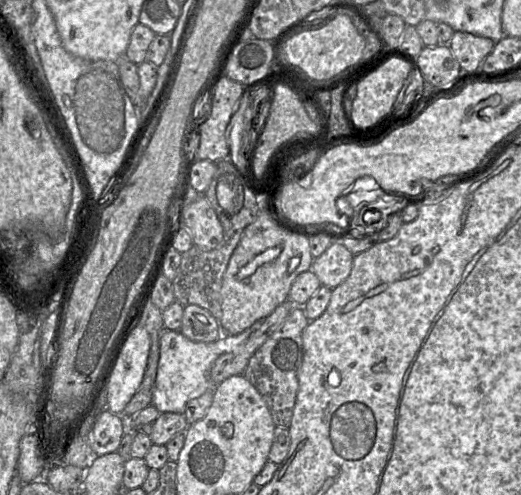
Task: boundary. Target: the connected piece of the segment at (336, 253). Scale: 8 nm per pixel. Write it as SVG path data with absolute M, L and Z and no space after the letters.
M340 243L332 245L313 260L311 271L318 277L322 286L334 289L351 273L354 255Z

